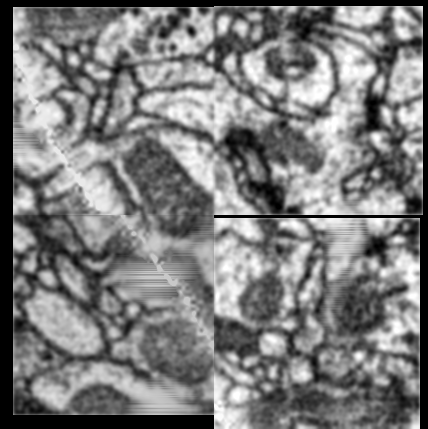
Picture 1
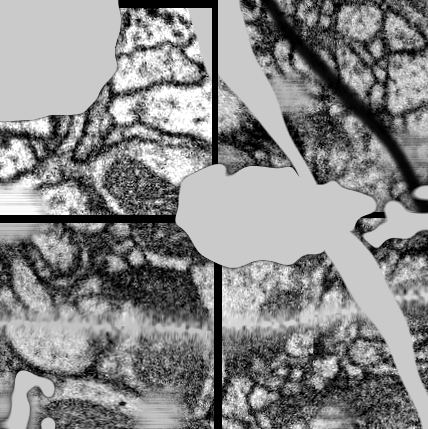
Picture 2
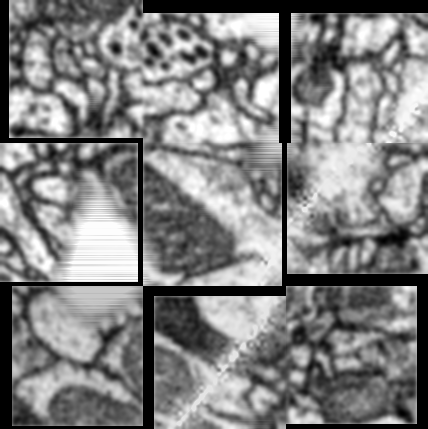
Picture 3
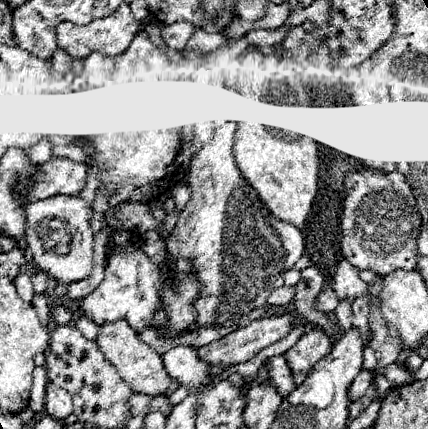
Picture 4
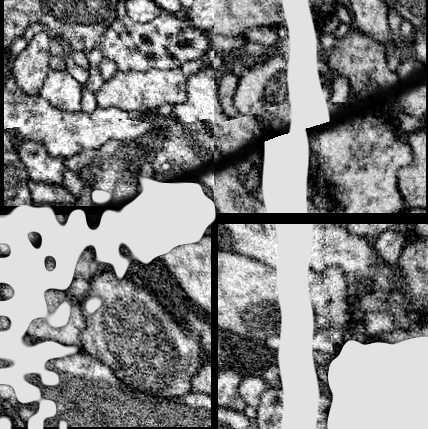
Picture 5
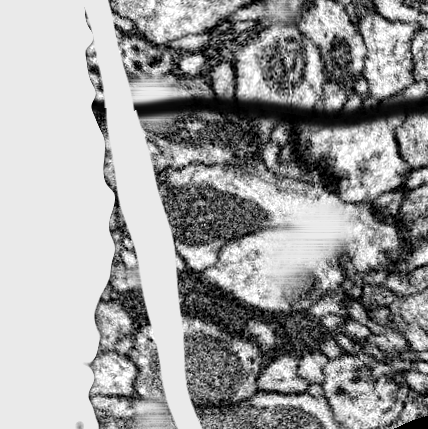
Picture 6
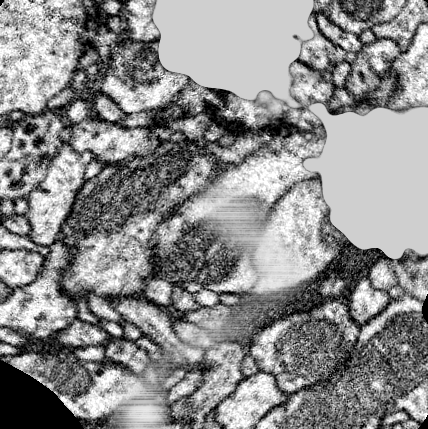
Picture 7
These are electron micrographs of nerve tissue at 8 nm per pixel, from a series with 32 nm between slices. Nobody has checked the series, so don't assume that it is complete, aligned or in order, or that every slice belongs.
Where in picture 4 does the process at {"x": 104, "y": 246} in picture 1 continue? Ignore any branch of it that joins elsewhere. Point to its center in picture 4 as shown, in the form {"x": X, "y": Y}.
{"x": 315, "y": 343}

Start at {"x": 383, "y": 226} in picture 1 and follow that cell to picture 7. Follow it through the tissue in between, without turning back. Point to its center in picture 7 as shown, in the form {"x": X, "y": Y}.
{"x": 316, "y": 50}

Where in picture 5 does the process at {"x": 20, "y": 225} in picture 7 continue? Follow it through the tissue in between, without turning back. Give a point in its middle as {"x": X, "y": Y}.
{"x": 96, "y": 81}

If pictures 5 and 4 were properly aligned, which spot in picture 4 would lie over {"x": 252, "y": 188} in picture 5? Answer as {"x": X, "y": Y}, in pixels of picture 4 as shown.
{"x": 185, "y": 189}

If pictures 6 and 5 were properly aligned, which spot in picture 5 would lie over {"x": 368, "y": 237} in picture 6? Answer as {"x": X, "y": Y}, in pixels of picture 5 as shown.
{"x": 374, "y": 273}

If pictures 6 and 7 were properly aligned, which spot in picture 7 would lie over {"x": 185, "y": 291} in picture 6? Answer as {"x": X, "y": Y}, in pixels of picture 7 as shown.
{"x": 251, "y": 313}

